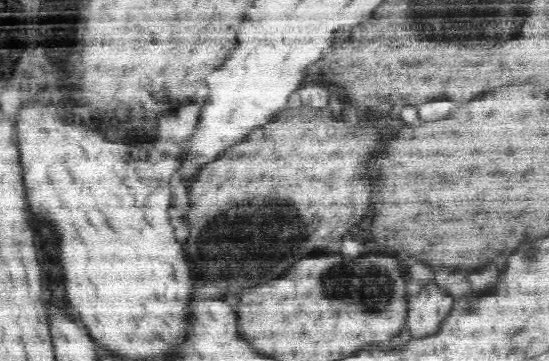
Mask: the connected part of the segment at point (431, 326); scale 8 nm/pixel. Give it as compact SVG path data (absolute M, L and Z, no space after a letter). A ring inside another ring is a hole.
M433 289L431 297L427 293L413 295L409 299L409 311L406 319L406 329L410 331L412 339L423 339L435 335L443 327L443 319L451 315L455 299L441 297L443 293Z

